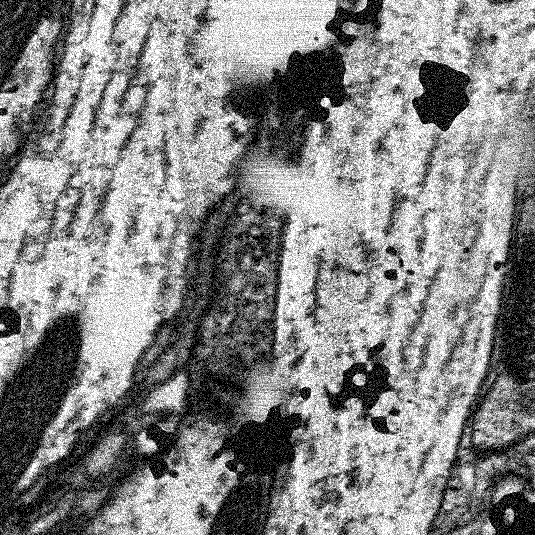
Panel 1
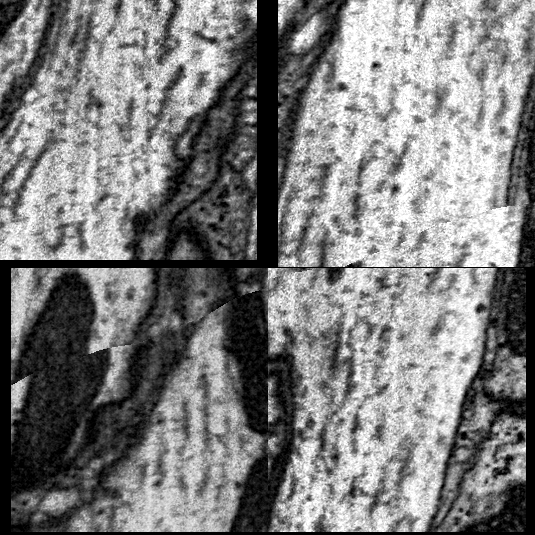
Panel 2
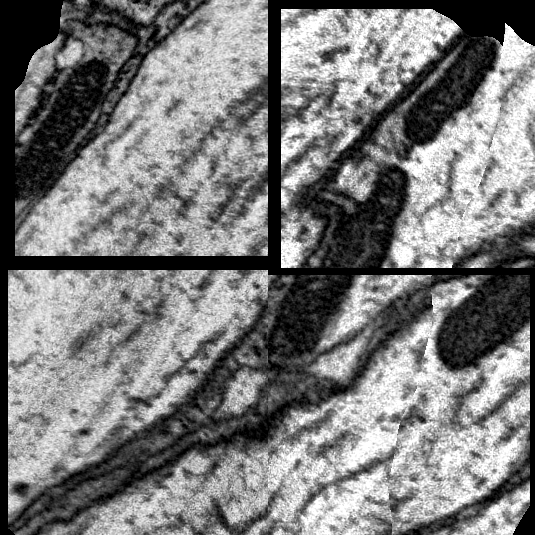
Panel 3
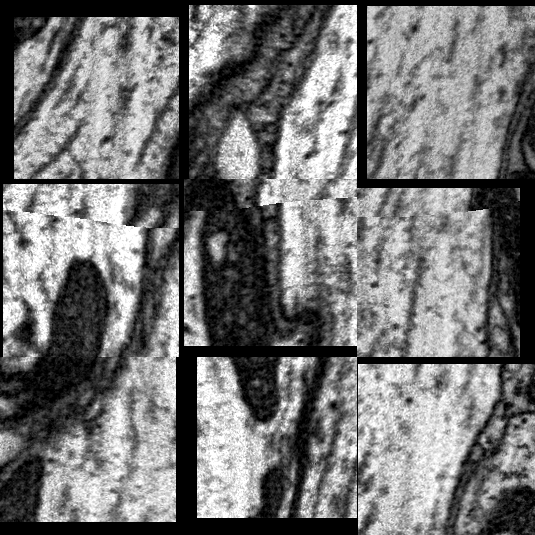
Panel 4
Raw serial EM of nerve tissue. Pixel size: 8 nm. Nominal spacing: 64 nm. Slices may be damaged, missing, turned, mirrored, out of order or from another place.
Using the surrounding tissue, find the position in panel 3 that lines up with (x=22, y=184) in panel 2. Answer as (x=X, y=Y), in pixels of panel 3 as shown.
(x=443, y=457)

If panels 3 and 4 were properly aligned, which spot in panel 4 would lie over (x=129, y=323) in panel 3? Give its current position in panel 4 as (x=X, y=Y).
(x=373, y=172)

